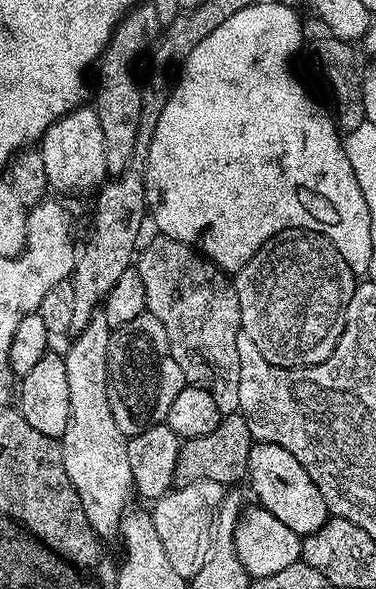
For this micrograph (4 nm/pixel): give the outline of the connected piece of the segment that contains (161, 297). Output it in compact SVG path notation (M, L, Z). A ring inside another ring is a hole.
M160 235L154 241L150 241L150 245L146 245L146 249L139 252L134 266L142 277L143 287L146 288L147 314L158 317L158 321L162 321L162 329L166 329L166 341L170 345L170 353L174 361L178 361L178 369L182 369L185 380L189 384L206 389L210 397L214 397L214 402L218 404L221 416L239 412L238 337L242 334L242 328L240 306L233 280L212 260L204 258L195 247L182 241L174 241L165 235Z

